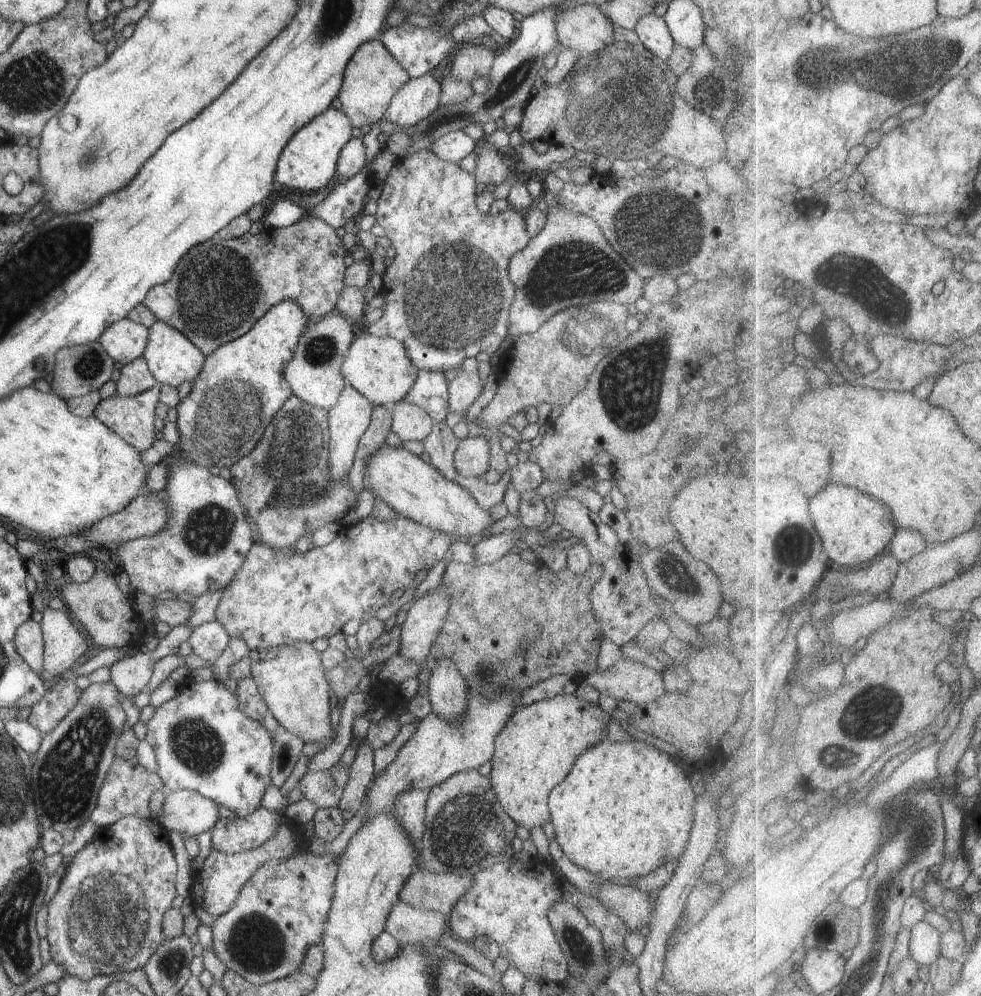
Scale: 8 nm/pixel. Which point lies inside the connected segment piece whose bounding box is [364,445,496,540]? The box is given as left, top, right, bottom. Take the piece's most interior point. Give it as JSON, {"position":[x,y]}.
{"position":[411,487]}

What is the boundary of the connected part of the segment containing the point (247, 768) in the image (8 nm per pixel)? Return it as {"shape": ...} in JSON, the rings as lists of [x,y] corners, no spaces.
{"shape":[[[190,678],[177,691],[172,700],[156,709],[146,724],[148,731],[144,738],[156,754],[157,774],[162,778],[166,791],[195,791],[236,812],[239,818],[250,816],[260,807],[264,792],[271,784],[273,738],[261,722],[251,720],[240,711],[236,694],[218,680],[200,682]]]}

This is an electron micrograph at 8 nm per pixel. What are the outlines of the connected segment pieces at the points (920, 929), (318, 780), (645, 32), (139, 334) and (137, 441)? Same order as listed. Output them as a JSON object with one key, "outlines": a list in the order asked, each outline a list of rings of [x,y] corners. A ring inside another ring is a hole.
{"outlines":[[[[925,920],[916,924],[912,931],[910,953],[920,965],[931,967],[938,958],[943,956],[943,933]]],[[[310,770],[302,778],[298,788],[304,797],[320,808],[338,808],[343,789],[336,784],[336,778],[330,778],[328,772]]],[[[654,13],[642,16],[635,28],[641,46],[660,60],[670,62],[675,52],[675,42],[668,31],[666,22]]],[[[129,319],[118,320],[100,334],[98,342],[114,362],[128,365],[143,357],[148,343],[148,327]]],[[[158,383],[150,390],[142,392],[137,396],[122,397],[119,395],[112,396],[102,400],[94,410],[94,418],[100,420],[112,432],[118,434],[126,444],[134,446],[138,452],[142,453],[156,441],[156,429],[154,421],[157,419],[155,410],[159,404],[160,388],[162,384]]]]}

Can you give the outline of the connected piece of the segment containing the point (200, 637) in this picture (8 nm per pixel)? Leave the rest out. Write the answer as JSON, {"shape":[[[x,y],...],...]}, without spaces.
{"shape":[[[210,621],[194,629],[187,641],[193,653],[209,665],[216,662],[228,647],[230,634],[220,622]]]}

